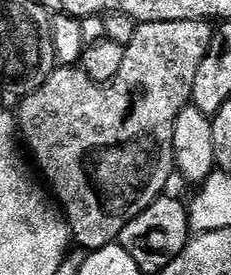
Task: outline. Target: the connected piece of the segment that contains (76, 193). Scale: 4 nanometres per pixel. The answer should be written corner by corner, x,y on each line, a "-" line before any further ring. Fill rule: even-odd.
204,19
200,21
140,23
138,24
136,33
132,37
132,41
125,47
124,66
120,68
120,73
112,82
97,83
96,81
92,81
92,77
85,75
77,66
59,66
48,77
48,81
44,81
44,85
40,85
40,89
36,89
28,97
21,100
22,108
16,111
21,138
24,140
28,151
28,146
30,146
31,152
29,151
29,154
32,156
32,159
32,154
34,154
35,160
33,159
33,162
36,164
36,167
36,162
38,162
39,168
37,167
37,170
40,172
41,178
48,184
53,198
60,204
60,210
65,215
66,222
70,225
73,242
79,248
91,252
99,251
102,247
111,246
117,240
119,233
124,229
124,225
128,225
128,221
132,221
134,215
144,213
144,209
148,209
148,205
152,205
152,201
156,201
167,190
166,182
169,181
170,174
173,176
176,171
174,122
178,114
192,100
192,85
196,85
196,69
200,69
200,61
204,61
204,57
212,45
214,32
215,28

